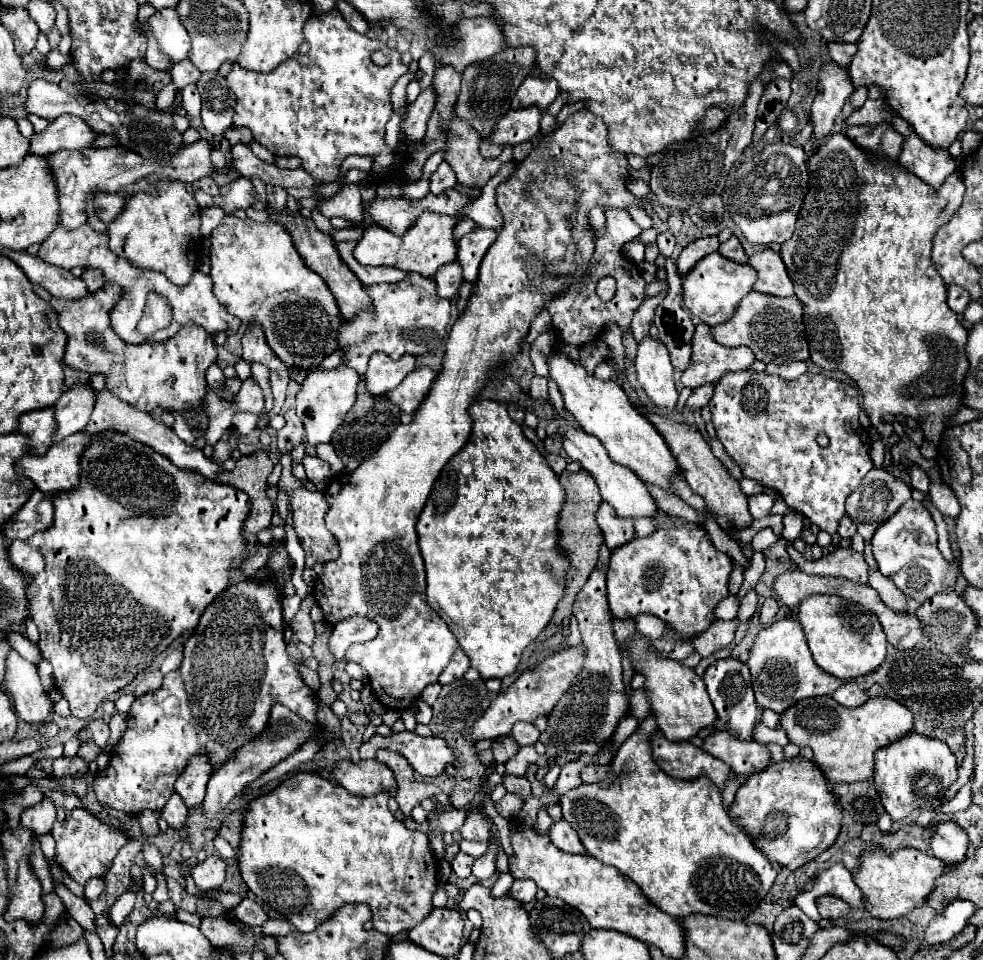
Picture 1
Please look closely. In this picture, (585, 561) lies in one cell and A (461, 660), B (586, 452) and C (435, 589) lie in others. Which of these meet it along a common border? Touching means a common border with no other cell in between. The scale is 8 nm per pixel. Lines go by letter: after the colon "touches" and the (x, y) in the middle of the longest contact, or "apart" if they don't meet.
A: apart
B: touches (594, 482)
C: touches (558, 531)

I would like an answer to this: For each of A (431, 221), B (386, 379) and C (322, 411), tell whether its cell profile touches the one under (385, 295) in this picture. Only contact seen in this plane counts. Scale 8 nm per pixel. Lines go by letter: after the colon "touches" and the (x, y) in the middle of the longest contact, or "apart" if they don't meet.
A: touches (419, 274)
B: touches (385, 353)
C: touches (353, 369)

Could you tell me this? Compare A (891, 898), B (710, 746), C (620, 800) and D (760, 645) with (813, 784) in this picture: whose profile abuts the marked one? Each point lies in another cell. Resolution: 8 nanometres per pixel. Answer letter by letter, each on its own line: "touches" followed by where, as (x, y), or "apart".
A: apart
B: touches (759, 770)
C: touches (759, 849)
D: apart

